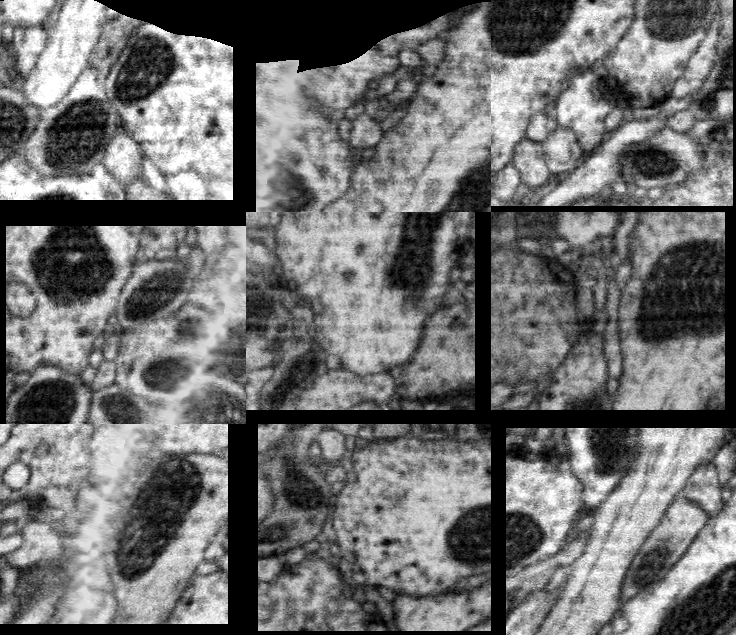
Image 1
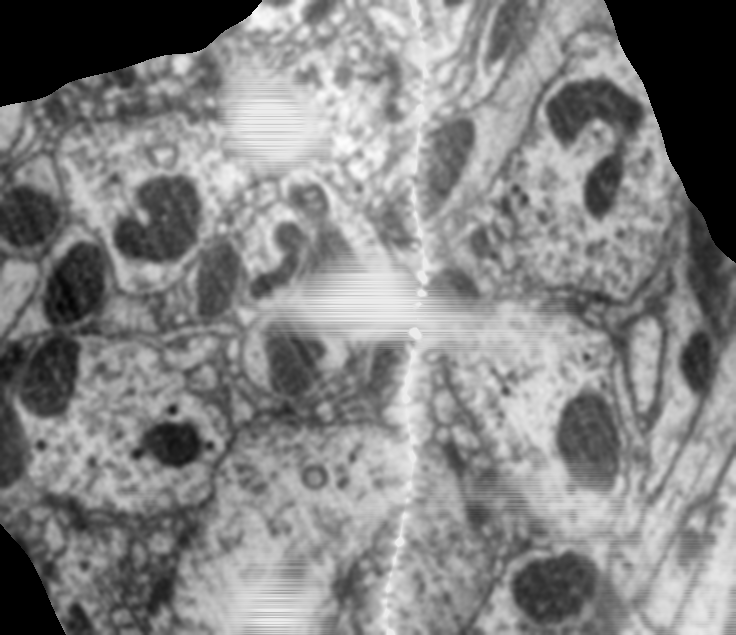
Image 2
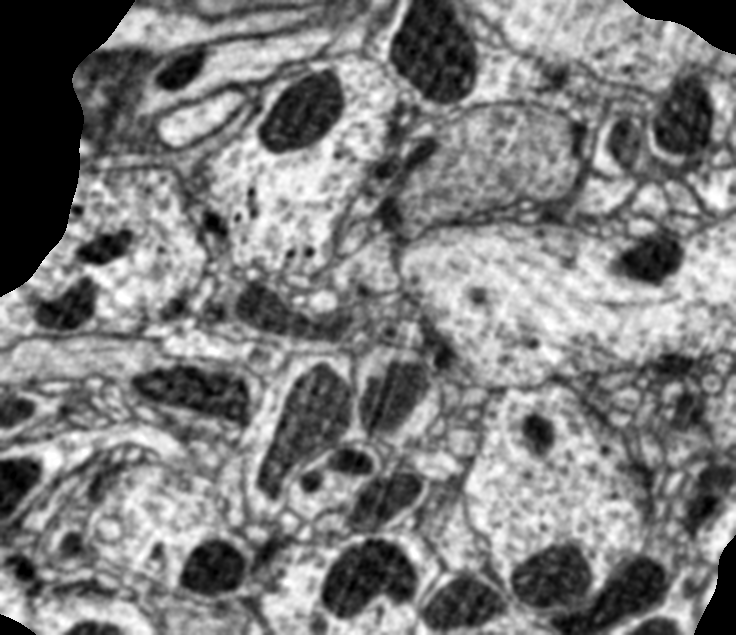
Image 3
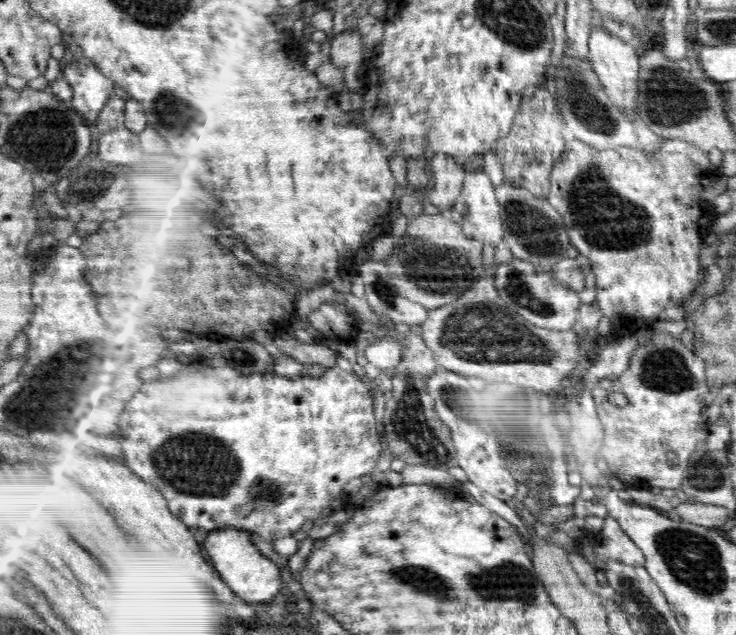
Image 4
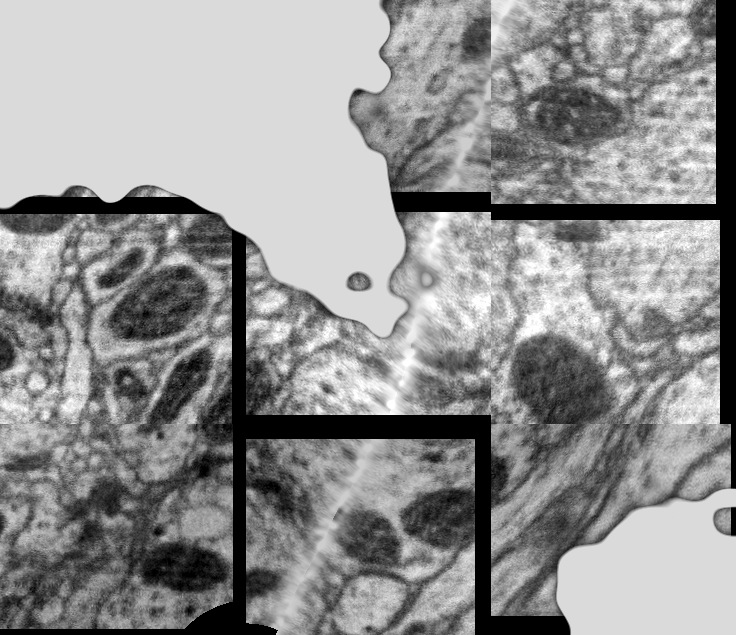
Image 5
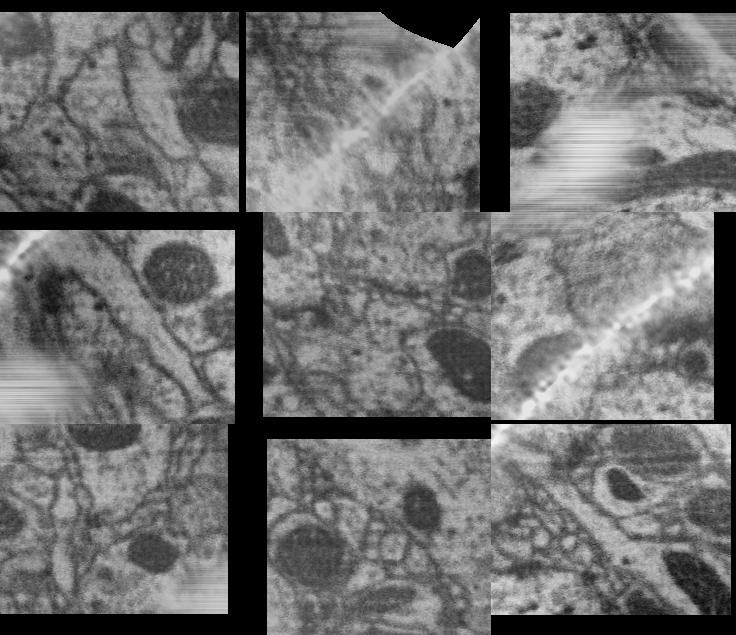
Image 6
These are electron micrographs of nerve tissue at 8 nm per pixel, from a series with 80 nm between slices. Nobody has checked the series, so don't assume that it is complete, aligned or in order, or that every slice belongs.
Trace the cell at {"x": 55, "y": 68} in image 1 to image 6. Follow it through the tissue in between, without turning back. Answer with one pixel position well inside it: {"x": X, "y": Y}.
{"x": 155, "y": 90}

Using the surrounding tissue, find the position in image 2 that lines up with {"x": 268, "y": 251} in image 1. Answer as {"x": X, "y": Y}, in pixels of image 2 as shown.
{"x": 255, "y": 418}

